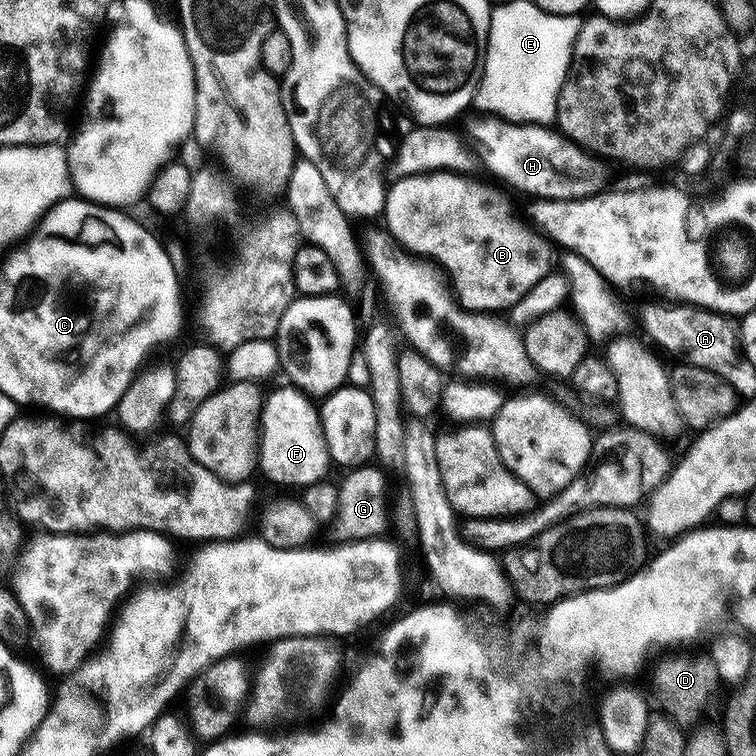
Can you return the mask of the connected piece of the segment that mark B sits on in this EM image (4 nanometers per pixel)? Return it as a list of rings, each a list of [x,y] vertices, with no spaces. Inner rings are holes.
[[[423,172],[417,176],[392,180],[384,198],[382,220],[385,220],[386,230],[402,248],[435,262],[443,269],[463,308],[470,312],[500,314],[503,308],[504,311],[511,310],[532,287],[553,271],[554,248],[543,232],[533,227],[523,215],[520,217],[516,213],[511,198],[507,196],[509,193],[503,187],[472,178],[458,172]]]

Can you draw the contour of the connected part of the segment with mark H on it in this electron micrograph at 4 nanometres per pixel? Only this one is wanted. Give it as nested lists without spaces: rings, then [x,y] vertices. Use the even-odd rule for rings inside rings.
[[[493,114],[476,115],[478,116],[469,115],[469,120],[464,124],[468,131],[467,139],[479,163],[481,160],[497,176],[497,181],[505,180],[500,182],[509,189],[517,188],[518,191],[525,192],[528,198],[542,200],[584,200],[587,196],[605,191],[608,168],[604,164],[607,163],[555,127],[518,124],[514,120],[505,120]]]

